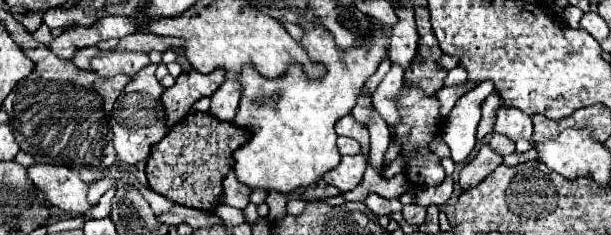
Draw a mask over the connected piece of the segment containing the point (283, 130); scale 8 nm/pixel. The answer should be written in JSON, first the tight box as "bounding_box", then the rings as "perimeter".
{"bounding_box":[232,17,386,193],"perimeter":[[[373,17],[371,19],[372,38],[368,41],[366,39],[356,41],[356,45],[344,54],[337,49],[332,35],[322,25],[310,27],[306,31],[300,45],[308,51],[310,59],[326,65],[328,73],[324,79],[306,79],[298,67],[292,67],[282,79],[264,79],[252,67],[244,67],[244,71],[238,75],[244,91],[242,91],[242,99],[240,99],[240,107],[236,115],[242,115],[242,127],[248,127],[252,131],[252,139],[244,147],[232,153],[236,161],[234,173],[236,173],[236,179],[240,179],[240,183],[244,183],[250,189],[292,193],[296,189],[316,187],[318,179],[340,163],[340,153],[336,147],[338,135],[334,131],[334,123],[352,111],[352,107],[356,105],[358,91],[362,89],[366,79],[378,69],[378,63],[386,55],[386,39],[380,31],[378,22]]]}

